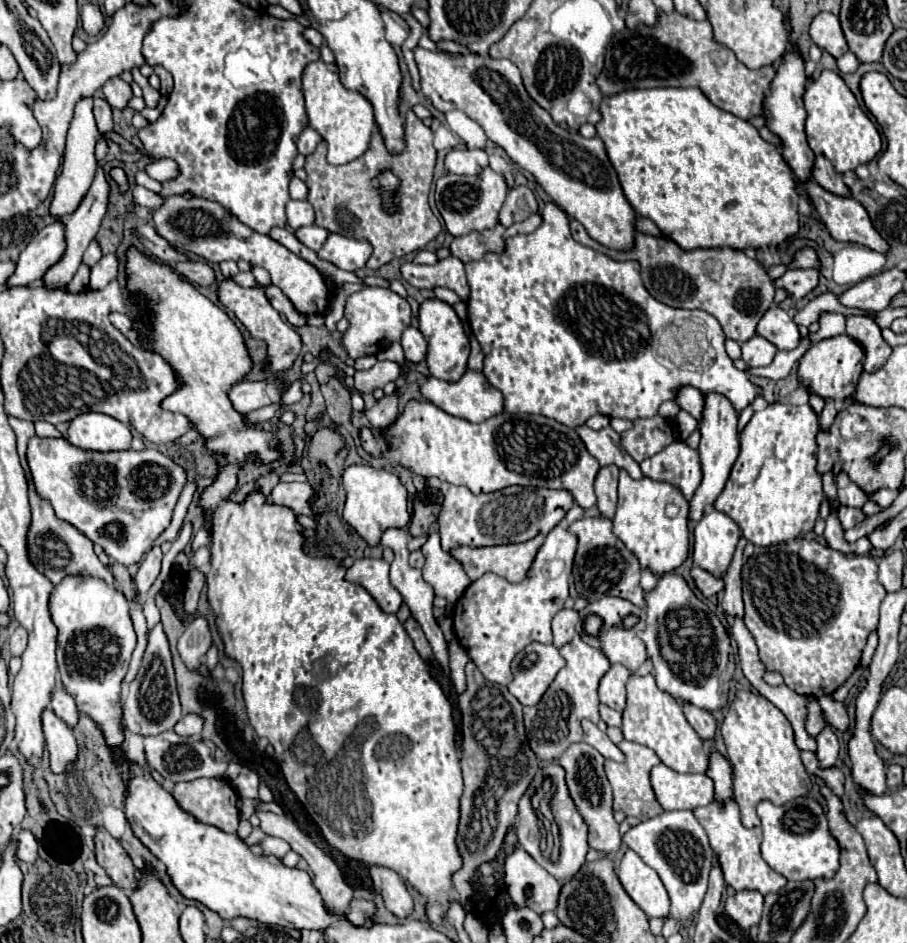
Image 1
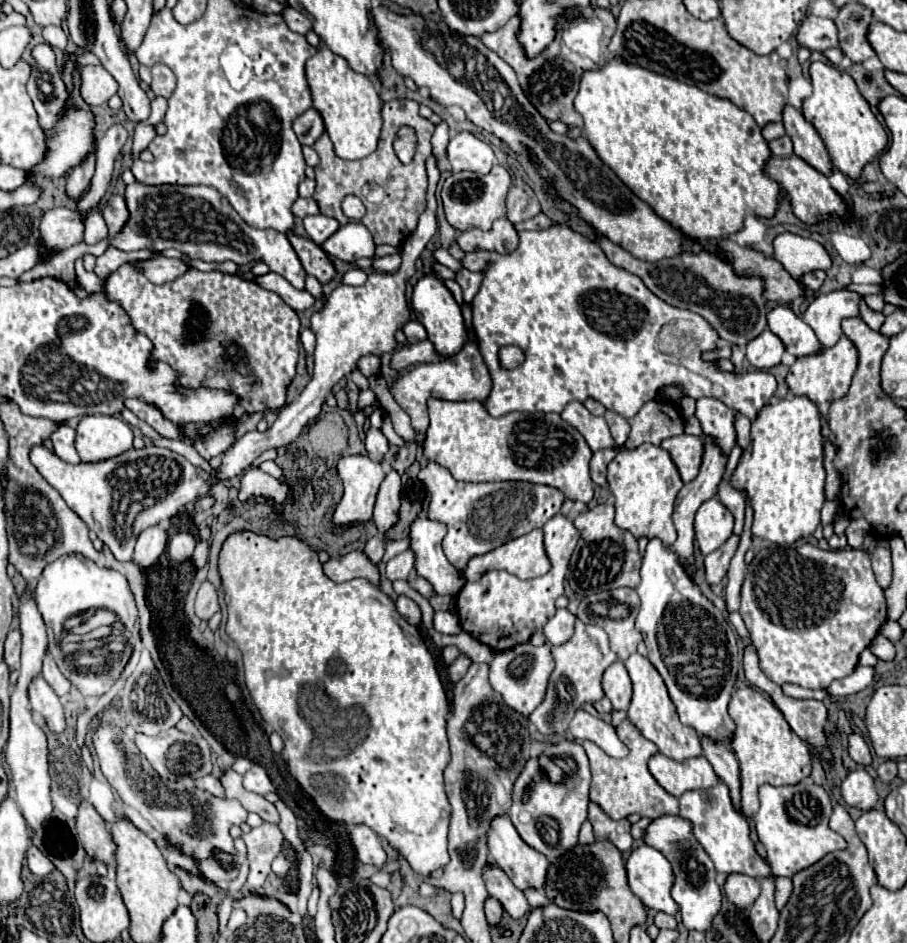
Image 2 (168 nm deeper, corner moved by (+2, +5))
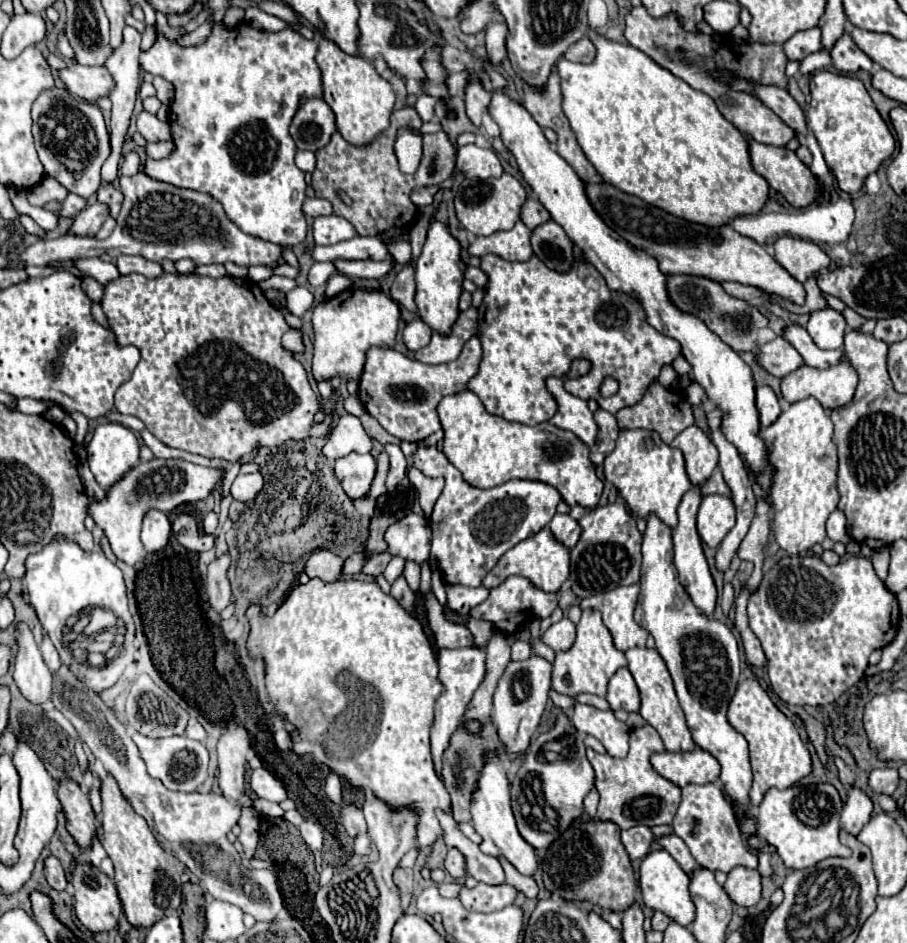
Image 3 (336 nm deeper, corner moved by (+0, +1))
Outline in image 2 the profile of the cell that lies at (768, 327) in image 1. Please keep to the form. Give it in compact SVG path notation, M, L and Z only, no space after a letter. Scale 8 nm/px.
M777 305L767 313L767 327L783 341L785 349L795 357L813 355L821 349L817 337L813 335L813 329L785 305Z

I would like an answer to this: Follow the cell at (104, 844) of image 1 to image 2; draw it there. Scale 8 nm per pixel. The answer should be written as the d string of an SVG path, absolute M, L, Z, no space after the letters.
M83 801L79 805L77 829L87 855L97 861L103 861L107 867L113 869L117 845L113 843L113 835L107 829L107 823L101 819L101 815L89 801Z

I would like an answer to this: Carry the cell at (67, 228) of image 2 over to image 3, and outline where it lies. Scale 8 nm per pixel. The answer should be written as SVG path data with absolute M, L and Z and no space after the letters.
M91 203L87 205L81 213L75 215L71 233L75 235L97 235L99 227L105 223L105 219L109 217L109 207L105 203Z

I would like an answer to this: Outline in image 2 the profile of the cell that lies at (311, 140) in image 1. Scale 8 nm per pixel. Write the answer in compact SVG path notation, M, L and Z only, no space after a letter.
M307 109L303 115L299 115L293 121L293 131L295 131L301 145L313 145L321 137L321 133L325 131L323 119L315 109Z

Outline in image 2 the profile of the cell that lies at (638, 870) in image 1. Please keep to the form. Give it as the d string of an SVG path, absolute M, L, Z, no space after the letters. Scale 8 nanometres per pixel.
M649 845L633 849L625 861L625 869L631 891L643 901L645 907L669 915L677 913L677 905L669 893L673 883L671 863L659 851Z

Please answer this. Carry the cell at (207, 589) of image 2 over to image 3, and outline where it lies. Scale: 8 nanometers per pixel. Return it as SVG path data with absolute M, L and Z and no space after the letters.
M229 553L217 557L207 571L207 579L205 579L205 589L207 589L207 597L209 597L209 605L215 611L223 611L229 605L229 597L231 597L231 585L227 579L227 569L231 565L231 557Z

